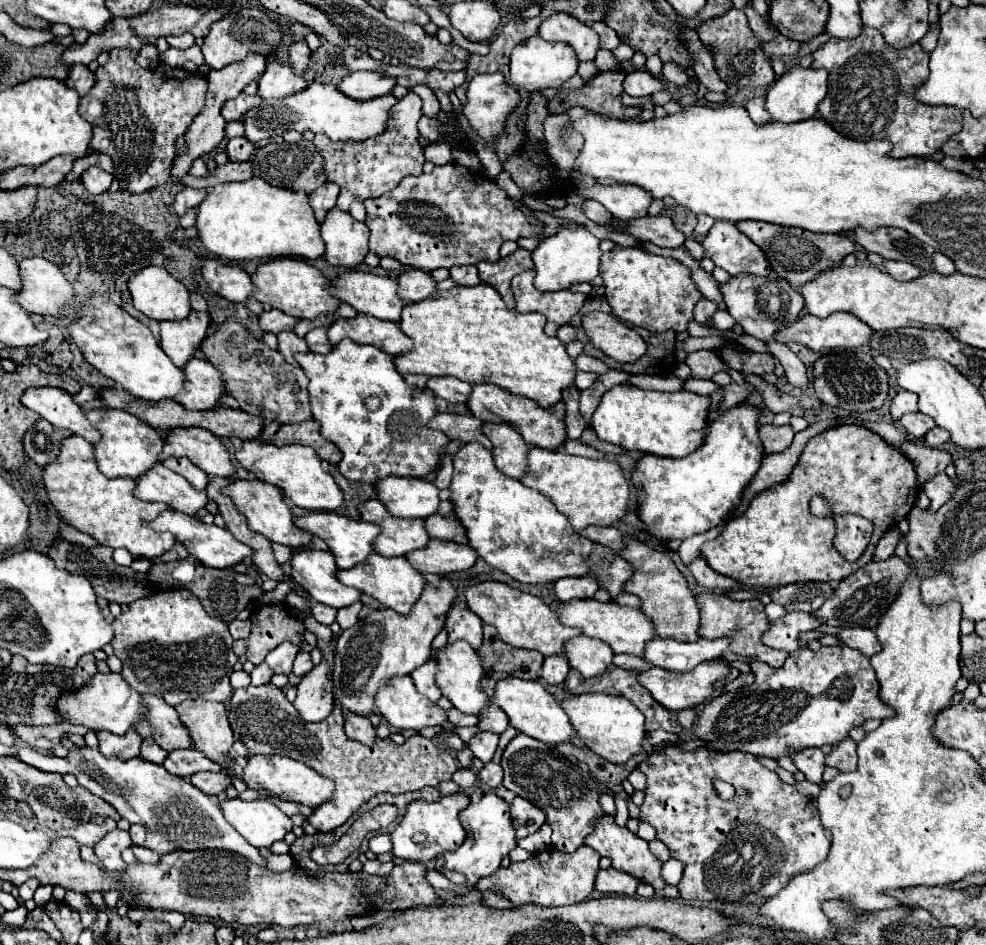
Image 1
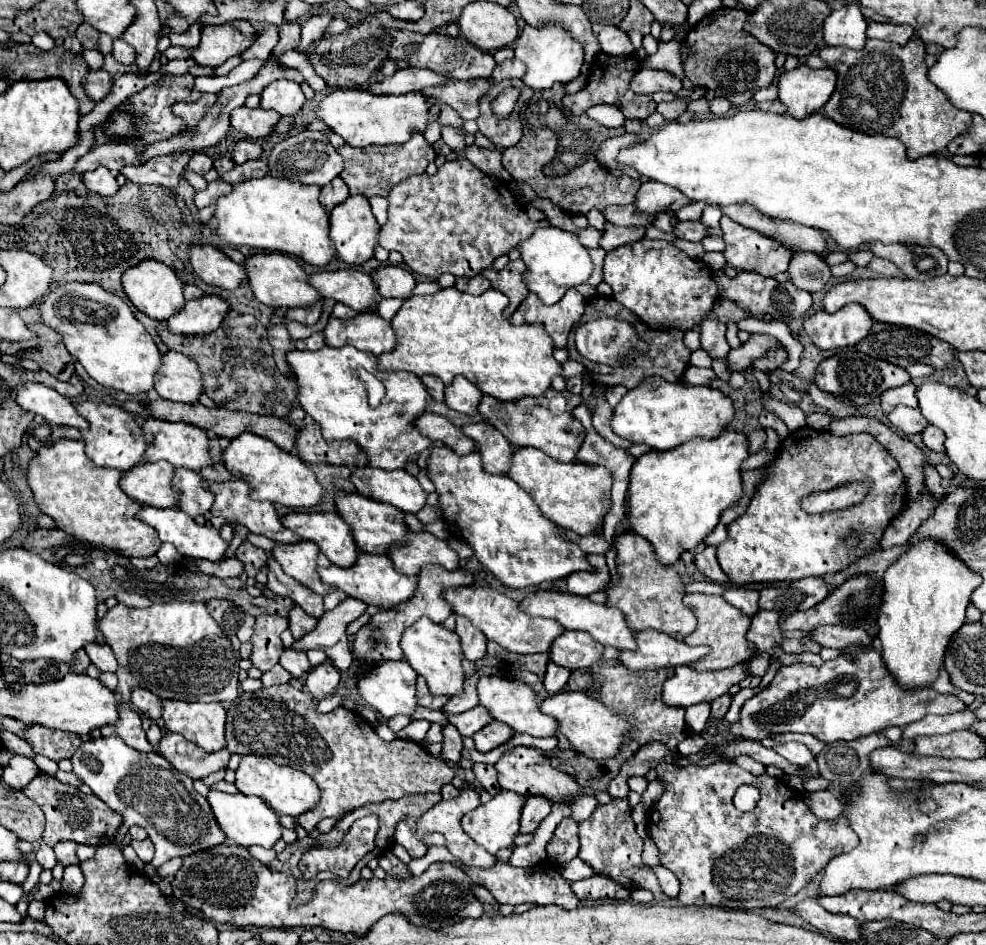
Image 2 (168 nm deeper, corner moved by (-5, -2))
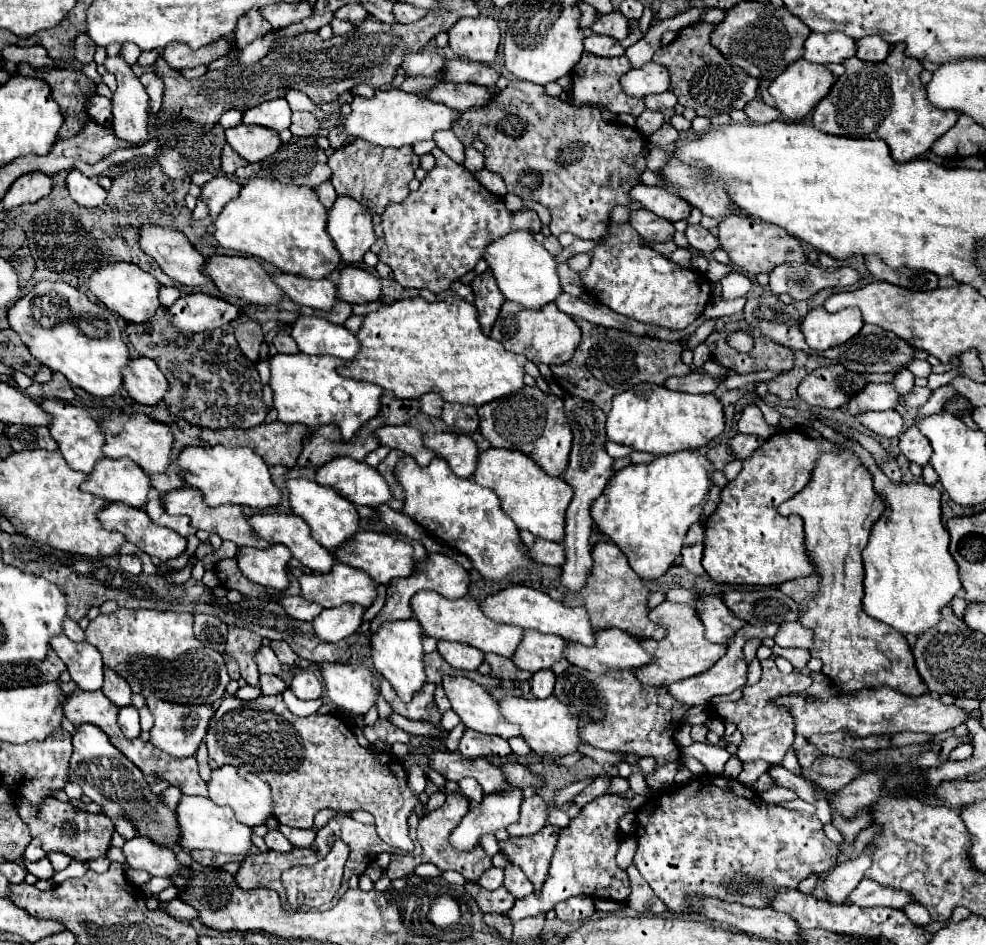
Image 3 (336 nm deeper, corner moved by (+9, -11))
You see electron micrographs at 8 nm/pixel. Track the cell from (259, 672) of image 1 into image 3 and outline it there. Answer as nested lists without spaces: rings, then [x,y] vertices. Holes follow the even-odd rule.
[[[261,676],[259,688],[261,688],[261,694],[269,696],[269,694],[281,694],[287,688],[287,684],[279,676]]]

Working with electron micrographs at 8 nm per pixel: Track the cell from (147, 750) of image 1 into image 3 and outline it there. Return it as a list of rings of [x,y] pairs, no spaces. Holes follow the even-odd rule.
[[[125,706],[125,708],[121,708],[117,722],[119,722],[123,734],[125,734],[129,740],[139,738],[141,728],[139,728],[139,712],[135,710],[135,706]]]

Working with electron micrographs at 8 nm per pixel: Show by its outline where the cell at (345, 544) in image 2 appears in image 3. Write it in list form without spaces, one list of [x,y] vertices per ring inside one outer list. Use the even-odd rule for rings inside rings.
[[[263,512],[263,514],[255,514],[249,518],[249,524],[253,526],[253,530],[265,538],[267,542],[271,544],[285,544],[291,552],[293,552],[293,558],[297,558],[303,566],[307,566],[309,570],[315,570],[315,572],[321,572],[321,574],[327,574],[331,570],[331,566],[335,564],[335,556],[333,552],[329,552],[327,548],[323,548],[311,534],[311,528],[309,524],[295,516],[295,514],[275,514],[275,512]]]

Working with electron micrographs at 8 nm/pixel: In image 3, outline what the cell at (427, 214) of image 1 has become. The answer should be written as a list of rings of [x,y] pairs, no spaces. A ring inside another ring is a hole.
[[[433,148],[431,154],[437,164],[423,178],[419,190],[411,192],[399,204],[389,204],[381,214],[383,246],[379,250],[379,260],[393,270],[395,280],[403,288],[429,288],[439,294],[477,266],[489,242],[513,230],[539,232],[541,220],[533,210],[511,214],[499,196],[491,194],[443,150]]]

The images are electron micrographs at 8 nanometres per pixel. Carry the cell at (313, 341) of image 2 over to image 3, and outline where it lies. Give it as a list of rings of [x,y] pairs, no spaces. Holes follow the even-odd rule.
[[[279,332],[273,340],[273,346],[277,348],[277,352],[285,352],[285,354],[295,354],[299,352],[297,348],[297,342],[287,334],[287,332]]]

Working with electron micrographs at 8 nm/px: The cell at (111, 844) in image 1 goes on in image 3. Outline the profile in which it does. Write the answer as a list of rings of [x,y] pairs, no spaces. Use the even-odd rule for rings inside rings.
[[[131,838],[123,846],[127,864],[131,868],[147,870],[151,876],[175,876],[173,884],[183,886],[185,878],[191,874],[191,870],[181,870],[181,866],[175,860],[175,854],[171,850],[161,850],[161,846],[153,846],[153,842],[145,842],[145,838]]]

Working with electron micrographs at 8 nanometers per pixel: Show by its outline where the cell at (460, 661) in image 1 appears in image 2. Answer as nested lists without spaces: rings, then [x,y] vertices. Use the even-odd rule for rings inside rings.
[[[421,617],[411,625],[401,639],[401,649],[405,655],[405,661],[415,669],[417,675],[425,677],[427,687],[433,695],[459,695],[463,691],[463,669],[461,669],[461,647],[459,647],[459,637],[445,629],[439,623],[433,623],[429,617]]]

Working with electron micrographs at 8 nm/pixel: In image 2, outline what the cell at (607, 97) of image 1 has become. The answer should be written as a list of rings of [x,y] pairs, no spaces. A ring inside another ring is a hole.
[[[599,53],[595,57],[595,61],[591,63],[591,75],[587,79],[587,85],[579,91],[579,93],[573,93],[573,95],[567,95],[563,97],[563,107],[571,113],[585,113],[589,107],[593,105],[601,105],[601,103],[609,103],[609,105],[615,105],[619,107],[619,111],[627,117],[627,119],[647,119],[651,113],[655,113],[655,101],[651,95],[639,95],[635,91],[631,91],[629,87],[629,81],[631,77],[635,75],[635,71],[641,67],[641,61],[631,55],[623,55],[623,57],[611,57],[607,53]]]

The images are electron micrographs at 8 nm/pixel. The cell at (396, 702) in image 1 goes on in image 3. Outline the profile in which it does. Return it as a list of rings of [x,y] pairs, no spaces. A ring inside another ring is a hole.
[[[321,664],[321,672],[323,672],[323,682],[325,682],[325,690],[327,696],[343,710],[365,716],[371,706],[377,708],[377,698],[381,696],[379,686],[373,686],[373,680],[377,678],[375,670],[369,670],[367,666],[359,666],[359,664]]]

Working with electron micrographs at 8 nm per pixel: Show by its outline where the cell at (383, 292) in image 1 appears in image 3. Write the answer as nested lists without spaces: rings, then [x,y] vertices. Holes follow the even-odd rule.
[[[281,272],[275,274],[273,280],[299,306],[309,306],[315,310],[331,310],[339,302],[337,286],[329,278],[311,280],[311,278]]]

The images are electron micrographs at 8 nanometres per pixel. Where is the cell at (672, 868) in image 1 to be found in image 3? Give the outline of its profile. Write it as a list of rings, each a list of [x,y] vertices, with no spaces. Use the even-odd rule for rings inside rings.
[[[629,866],[627,874],[631,880],[631,896],[627,900],[627,906],[637,912],[655,912],[655,914],[665,912],[665,904],[653,894],[651,886],[641,878],[639,870],[635,866]]]

